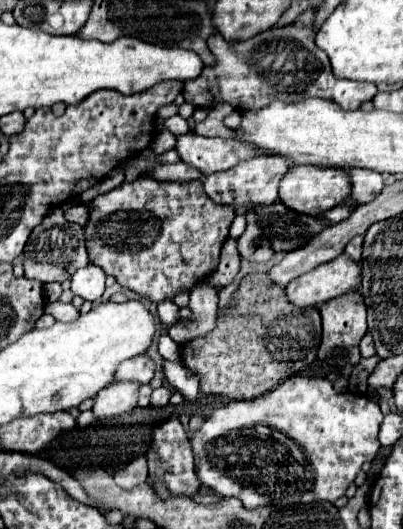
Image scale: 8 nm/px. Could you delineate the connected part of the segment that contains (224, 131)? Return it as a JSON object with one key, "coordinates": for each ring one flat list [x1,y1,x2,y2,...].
{"coordinates":[[218,104,216,108,210,110,208,118,200,124,196,124,196,134,200,136,220,136,220,138,234,138,234,130,224,126,224,118,232,112,234,108,230,104]]}

